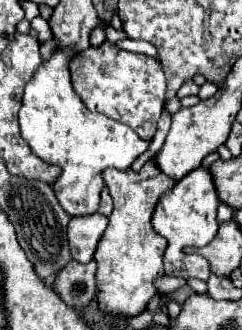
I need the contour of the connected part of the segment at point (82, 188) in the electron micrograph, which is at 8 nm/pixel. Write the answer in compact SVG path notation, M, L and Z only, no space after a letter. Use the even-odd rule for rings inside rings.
M54 50L52 56L38 66L32 80L26 84L20 130L32 152L48 164L62 168L60 178L54 182L54 192L62 208L70 216L94 214L100 204L100 192L104 188L102 172L106 168L126 170L148 148L150 141L142 140L134 130L122 122L108 120L104 114L90 112L70 82L70 60L80 50Z

